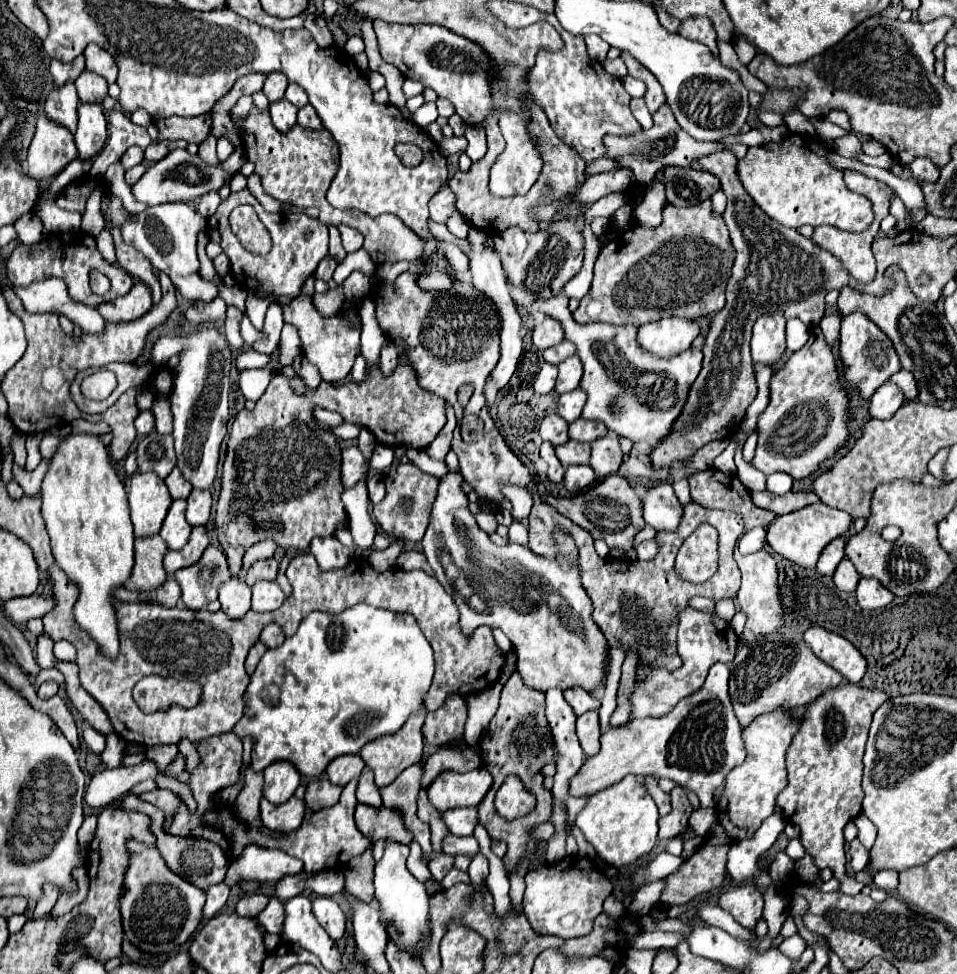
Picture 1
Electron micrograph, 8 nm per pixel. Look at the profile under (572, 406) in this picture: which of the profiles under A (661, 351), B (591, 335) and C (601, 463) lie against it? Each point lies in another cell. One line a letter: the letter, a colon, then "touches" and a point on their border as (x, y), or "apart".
A: apart
B: touches (584, 392)
C: apart

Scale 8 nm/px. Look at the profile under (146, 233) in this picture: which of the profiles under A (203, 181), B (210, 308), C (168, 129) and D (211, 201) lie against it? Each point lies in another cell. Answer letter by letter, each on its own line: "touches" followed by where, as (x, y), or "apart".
A: touches (170, 202)
B: touches (204, 301)
C: apart
D: touches (199, 212)

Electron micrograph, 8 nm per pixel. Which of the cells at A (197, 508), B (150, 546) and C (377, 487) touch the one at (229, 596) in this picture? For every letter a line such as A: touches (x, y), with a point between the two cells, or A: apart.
A: apart
B: apart
C: apart

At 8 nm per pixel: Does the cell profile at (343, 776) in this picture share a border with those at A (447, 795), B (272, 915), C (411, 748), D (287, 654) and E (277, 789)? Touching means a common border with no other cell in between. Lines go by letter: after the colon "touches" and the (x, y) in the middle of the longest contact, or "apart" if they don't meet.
A: apart
B: apart
C: touches (362, 760)
D: touches (336, 757)
E: apart

